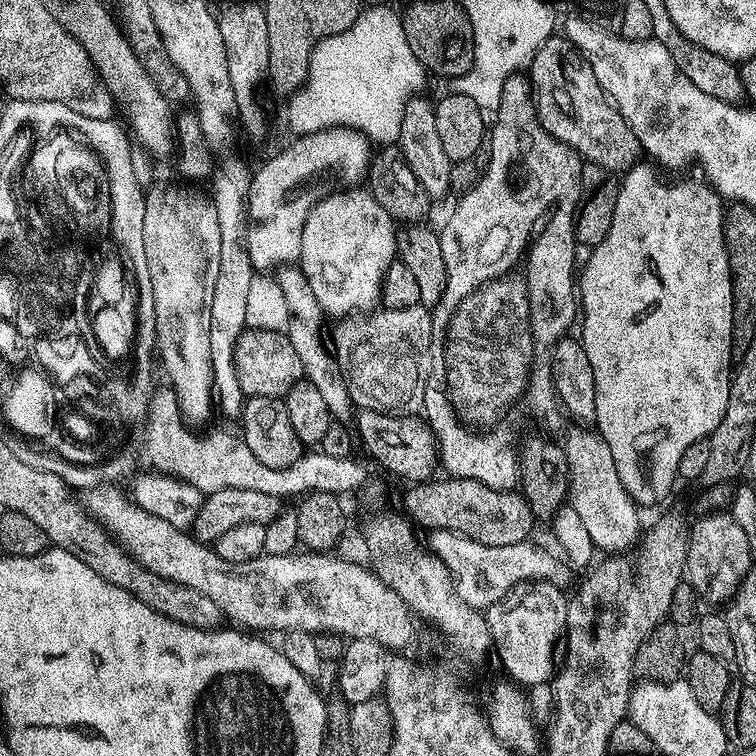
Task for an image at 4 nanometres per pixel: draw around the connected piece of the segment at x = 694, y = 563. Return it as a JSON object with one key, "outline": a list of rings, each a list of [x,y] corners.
{"outline":[[[731,511],[715,512],[709,516],[700,516],[696,521],[691,521],[688,528],[688,549],[684,563],[686,583],[696,591],[697,597],[704,600],[708,606],[727,605],[746,574],[754,566],[754,549],[742,531],[742,526],[734,522]]]}

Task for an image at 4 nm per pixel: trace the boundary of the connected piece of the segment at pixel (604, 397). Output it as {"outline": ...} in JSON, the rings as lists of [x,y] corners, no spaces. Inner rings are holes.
{"outline":[[[637,162],[634,167],[623,173],[620,180],[620,189],[618,190],[618,202],[614,206],[614,222],[610,222],[610,234],[602,238],[602,242],[597,248],[591,249],[587,253],[588,261],[583,261],[582,267],[578,272],[578,304],[582,309],[582,320],[584,316],[584,336],[582,343],[586,350],[586,358],[590,358],[590,366],[594,370],[594,402],[596,403],[596,419],[594,421],[595,431],[600,433],[601,438],[610,446],[610,455],[614,457],[614,466],[618,466],[618,478],[622,482],[624,489],[632,495],[632,499],[637,505],[656,504],[659,500],[664,500],[668,496],[668,491],[672,488],[672,483],[677,483],[680,471],[678,462],[682,462],[682,454],[686,454],[686,446],[694,442],[705,439],[712,435],[712,432],[722,422],[722,414],[726,414],[726,402],[732,393],[732,374],[734,371],[734,349],[732,347],[732,275],[730,274],[730,262],[728,261],[728,251],[724,245],[724,209],[721,197],[717,196],[715,191],[707,183],[700,184],[663,184],[662,181],[656,180],[657,169],[651,163]]]}

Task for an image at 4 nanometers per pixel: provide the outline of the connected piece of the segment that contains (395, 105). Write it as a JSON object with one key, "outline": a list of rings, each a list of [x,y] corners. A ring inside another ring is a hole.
{"outline":[[[376,4],[373,8],[365,7],[361,11],[360,17],[355,20],[346,30],[342,30],[342,34],[334,34],[328,36],[324,40],[320,40],[315,46],[308,59],[308,74],[304,78],[304,83],[287,97],[288,100],[288,128],[292,134],[296,136],[305,136],[310,132],[320,132],[323,128],[332,128],[335,126],[345,126],[348,128],[358,128],[366,136],[370,137],[377,145],[392,146],[399,141],[400,131],[402,130],[402,120],[404,112],[408,109],[408,104],[421,95],[420,92],[424,88],[424,79],[426,73],[423,66],[418,62],[418,58],[414,58],[414,50],[410,50],[410,42],[406,42],[406,30],[404,22],[399,11],[395,12],[392,8],[387,8],[384,4]]]}

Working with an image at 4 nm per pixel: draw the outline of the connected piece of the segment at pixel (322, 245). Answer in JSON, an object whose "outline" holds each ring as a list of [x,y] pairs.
{"outline":[[[367,190],[334,192],[313,206],[302,226],[298,267],[306,274],[310,290],[314,290],[314,298],[318,298],[320,307],[329,317],[352,318],[357,314],[368,314],[381,303],[380,287],[384,285],[384,275],[397,259],[397,235],[398,228],[390,214],[378,206],[372,193]]]}

